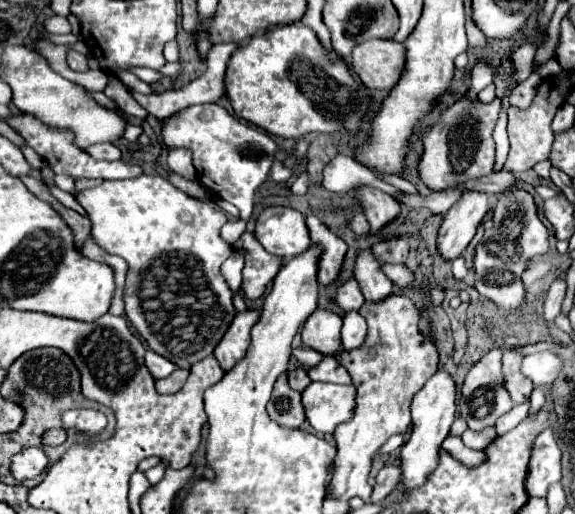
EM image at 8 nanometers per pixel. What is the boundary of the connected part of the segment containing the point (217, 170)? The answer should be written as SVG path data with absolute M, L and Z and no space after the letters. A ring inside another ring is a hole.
M206 103L206 105L192 105L188 109L182 109L176 115L172 115L162 125L162 137L164 137L164 143L168 147L188 147L188 149L192 149L194 167L198 171L198 181L202 181L202 185L206 185L220 199L236 205L238 211L240 211L242 221L250 219L250 215L252 215L250 207L254 205L254 189L266 181L266 177L270 175L272 163L274 163L274 149L270 147L268 135L262 135L262 129L240 123L234 115L230 115L220 105Z

